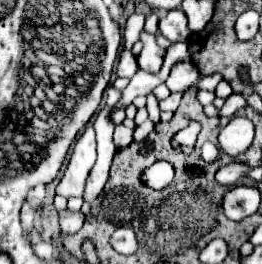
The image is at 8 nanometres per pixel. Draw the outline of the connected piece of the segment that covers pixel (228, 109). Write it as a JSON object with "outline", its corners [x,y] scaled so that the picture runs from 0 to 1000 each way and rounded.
{"outline":[[[878,356],[855,386],[855,402],[840,409],[840,439],[885,439],[893,424],[908,424],[931,402],[939,402],[939,379],[924,356]]]}

